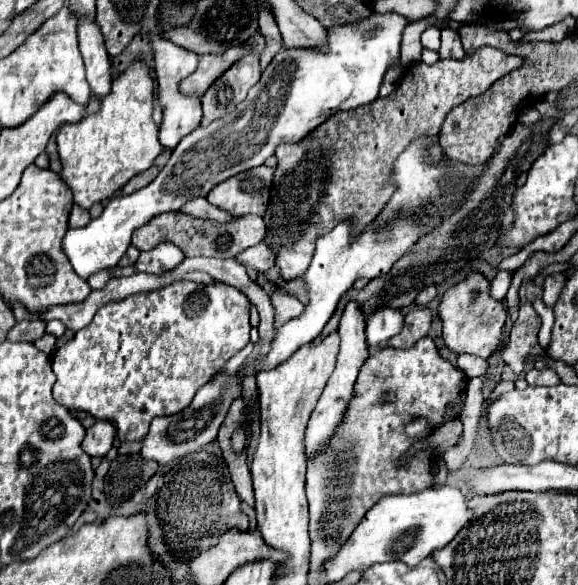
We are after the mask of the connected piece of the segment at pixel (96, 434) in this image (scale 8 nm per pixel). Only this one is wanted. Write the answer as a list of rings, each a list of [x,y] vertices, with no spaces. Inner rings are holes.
[[[96,422],[92,428],[86,430],[86,438],[82,442],[82,450],[88,454],[88,456],[98,456],[98,458],[104,458],[108,454],[108,450],[112,448],[114,444],[114,436],[116,436],[116,430],[110,422]]]

